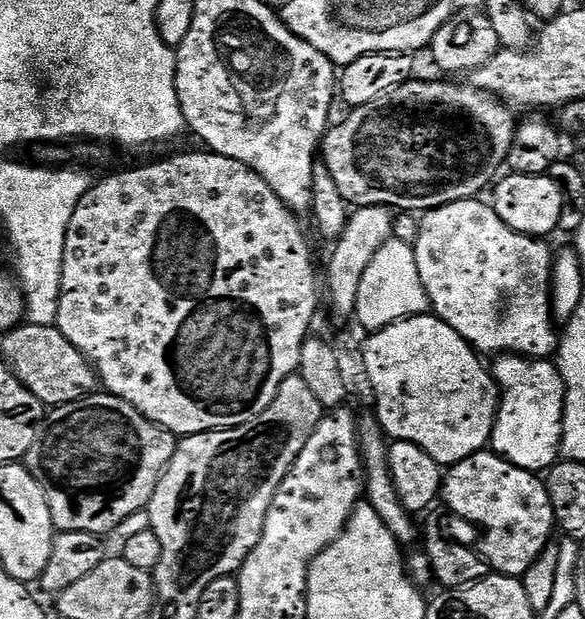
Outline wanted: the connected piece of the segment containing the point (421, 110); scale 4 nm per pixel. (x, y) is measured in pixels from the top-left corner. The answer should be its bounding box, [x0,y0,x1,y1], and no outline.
[322,80,518,212]

